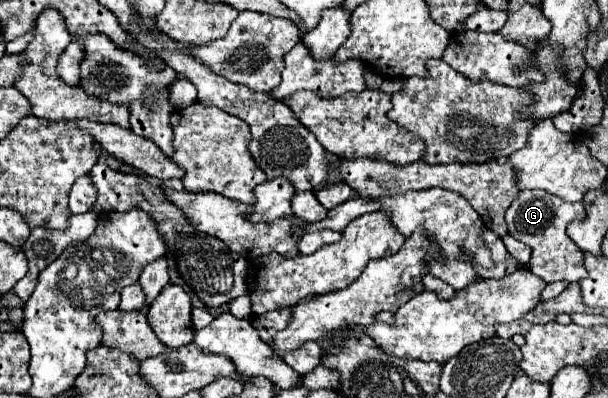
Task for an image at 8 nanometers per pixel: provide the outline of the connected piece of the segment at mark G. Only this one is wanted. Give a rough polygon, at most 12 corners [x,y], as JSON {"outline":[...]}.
{"outline":[[520,191],[510,235],[532,247],[528,269],[552,281],[588,276],[566,235],[582,201]]}

